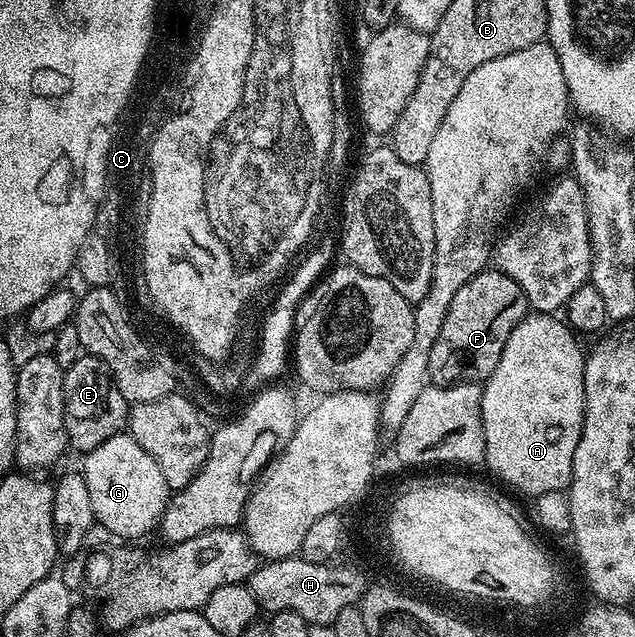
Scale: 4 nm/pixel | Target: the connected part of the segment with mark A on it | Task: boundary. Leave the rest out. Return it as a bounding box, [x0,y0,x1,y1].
[482,312,585,495]

